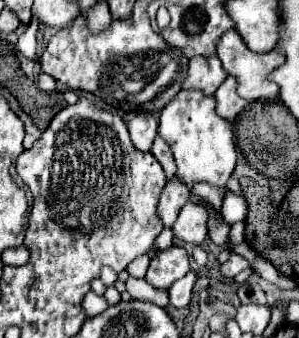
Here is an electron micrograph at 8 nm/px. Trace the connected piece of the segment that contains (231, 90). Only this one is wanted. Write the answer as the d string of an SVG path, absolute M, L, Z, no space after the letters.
M227 77L221 87L215 91L215 101L217 101L217 115L223 119L233 121L239 111L245 107L245 99L241 99L237 95L237 81L233 81L231 77Z

